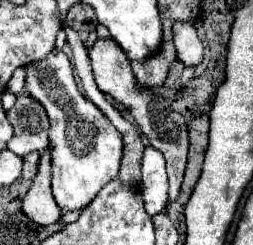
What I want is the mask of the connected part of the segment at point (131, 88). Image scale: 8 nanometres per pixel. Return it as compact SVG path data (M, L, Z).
M98 39L92 49L88 51L90 55L90 65L92 65L92 75L94 81L98 85L98 89L106 95L110 95L116 103L124 105L128 111L132 111L134 121L138 123L140 131L150 139L150 145L154 149L158 149L164 159L166 159L166 171L168 171L168 179L170 179L170 201L174 201L178 197L180 191L180 183L184 177L184 167L186 167L186 155L188 155L188 129L186 129L186 121L180 113L172 111L170 113L170 105L168 101L150 91L150 89L140 89L136 83L136 77L130 69L130 61L124 57L122 49L118 47L118 43L114 43L112 39Z

